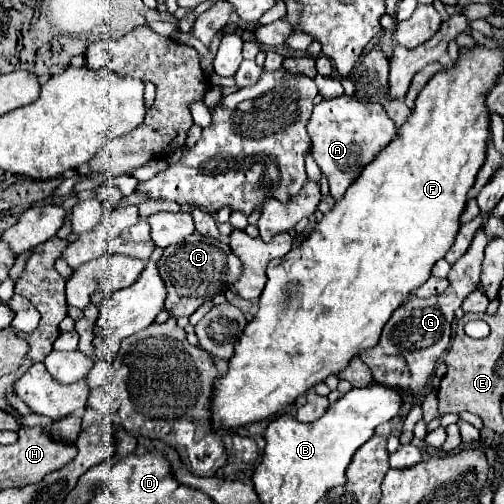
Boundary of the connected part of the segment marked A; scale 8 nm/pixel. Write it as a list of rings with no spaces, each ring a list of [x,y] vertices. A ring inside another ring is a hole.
[[[339,96],[333,100],[321,100],[315,104],[313,114],[307,124],[307,132],[313,142],[313,158],[329,180],[329,192],[335,200],[339,200],[345,190],[357,180],[361,170],[377,158],[377,154],[389,146],[389,142],[397,136],[397,128],[393,120],[385,114],[379,102],[363,104],[351,96]]]

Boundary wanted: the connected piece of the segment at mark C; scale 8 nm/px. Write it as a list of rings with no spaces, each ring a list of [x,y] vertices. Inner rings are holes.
[[[193,232],[193,236],[187,236],[183,242],[165,248],[163,256],[159,258],[159,272],[165,276],[167,286],[165,308],[171,312],[171,316],[181,318],[191,316],[209,298],[233,288],[233,282],[243,272],[243,264],[241,258],[231,252],[231,246],[225,240]]]

